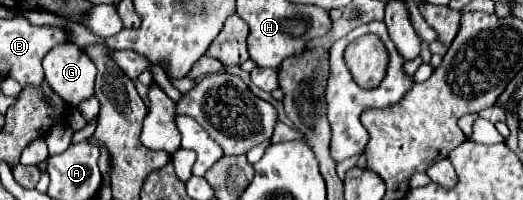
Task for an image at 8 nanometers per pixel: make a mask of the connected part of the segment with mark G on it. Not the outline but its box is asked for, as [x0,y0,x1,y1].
[43,42,97,106]

